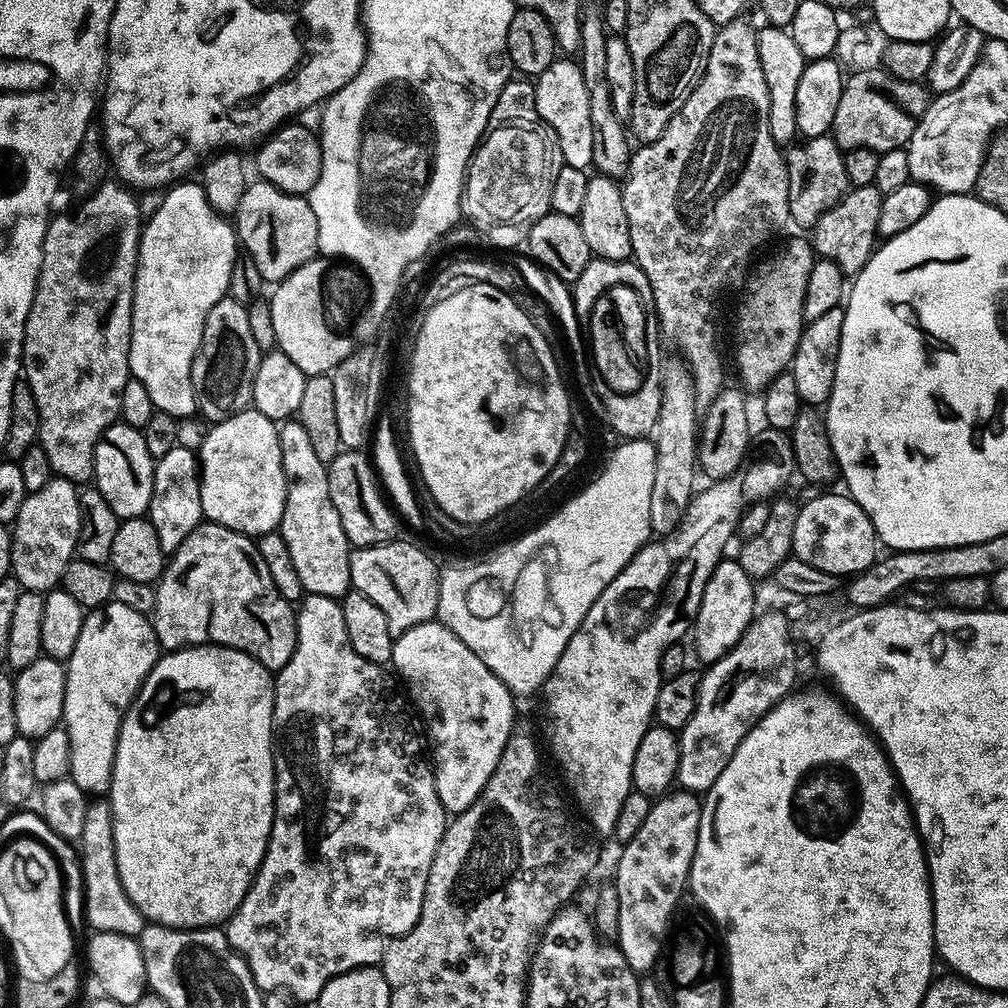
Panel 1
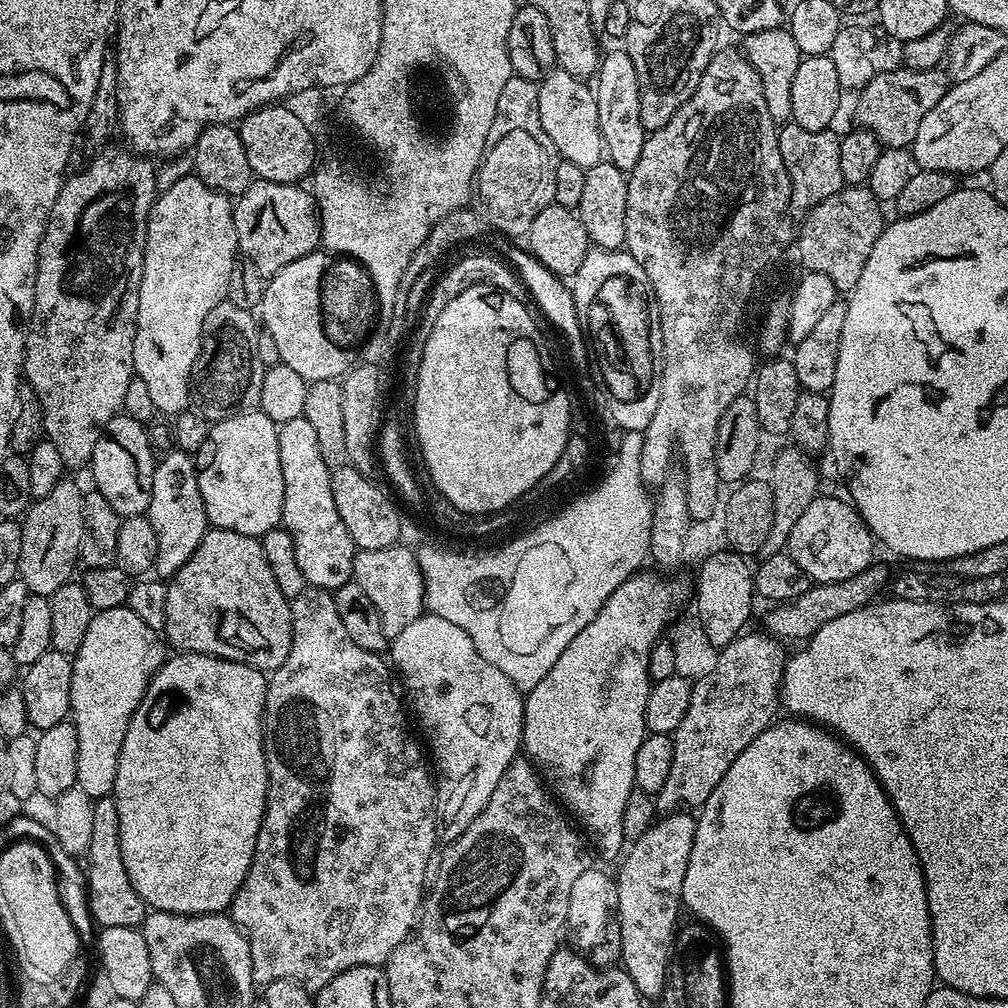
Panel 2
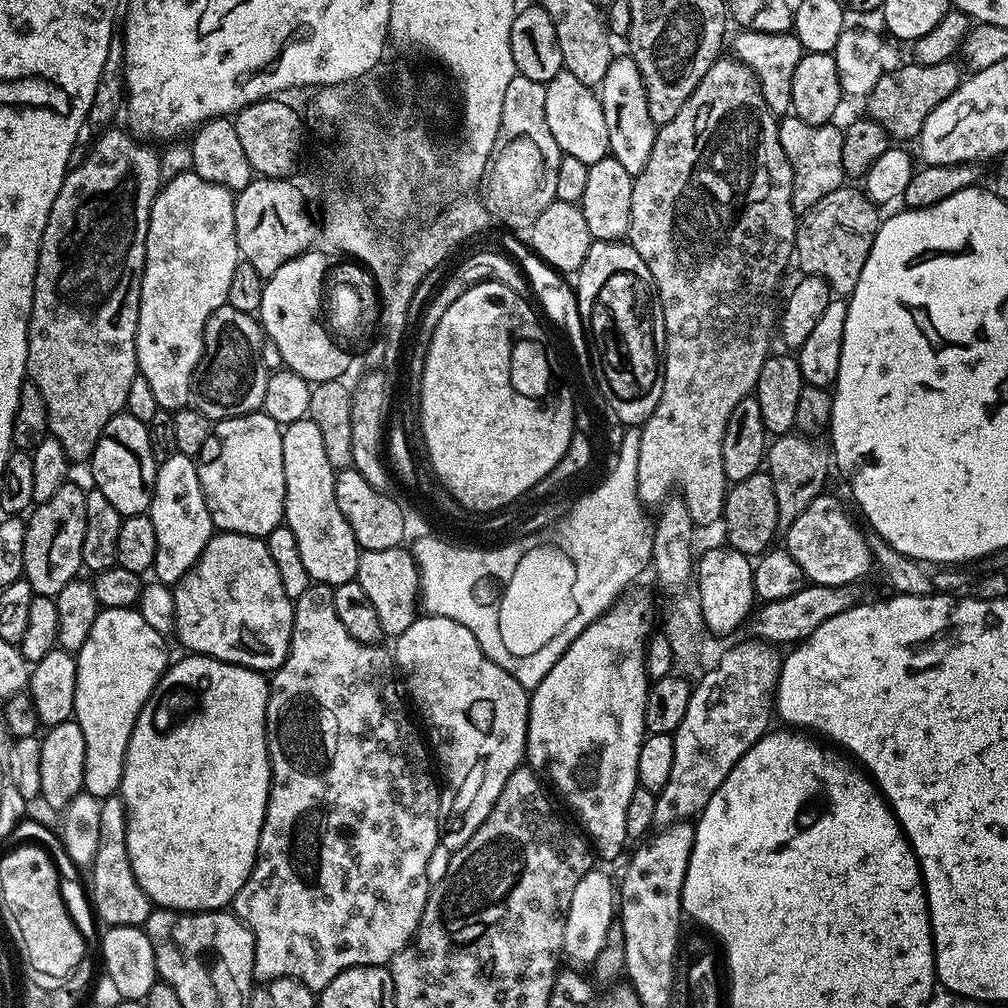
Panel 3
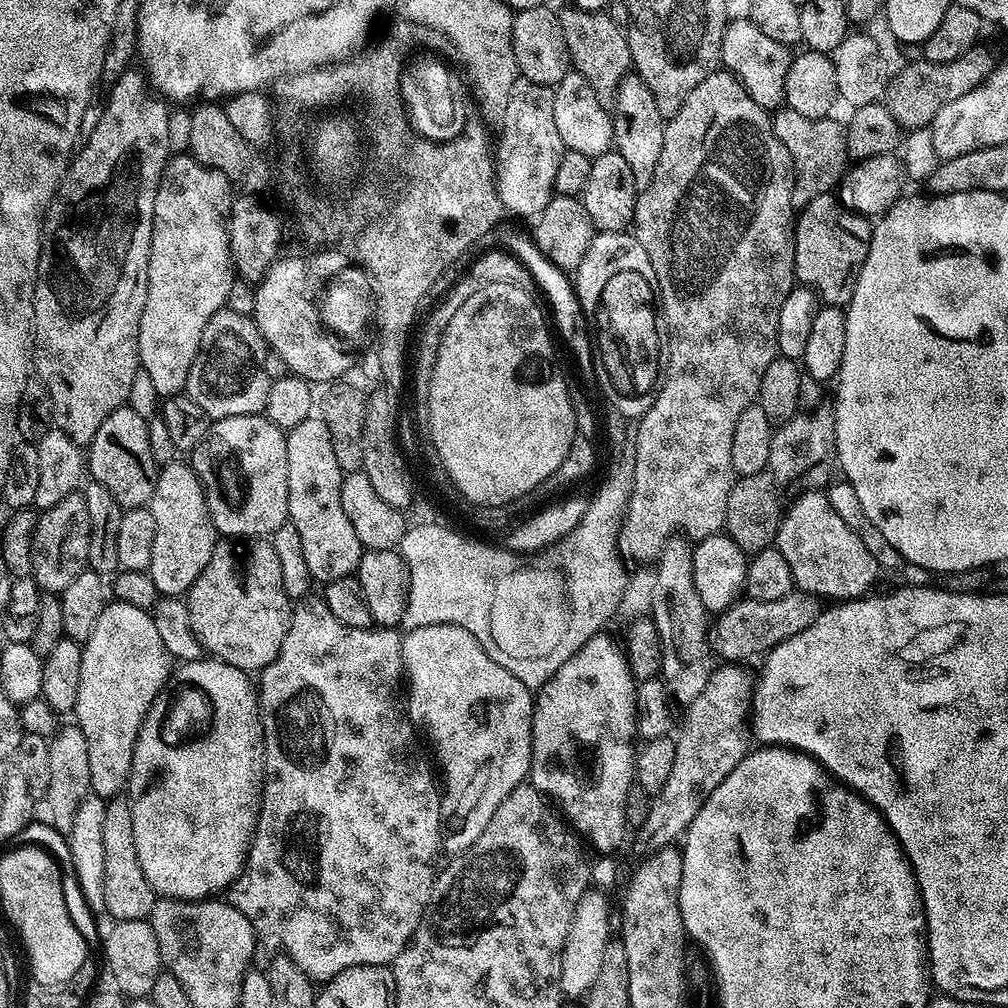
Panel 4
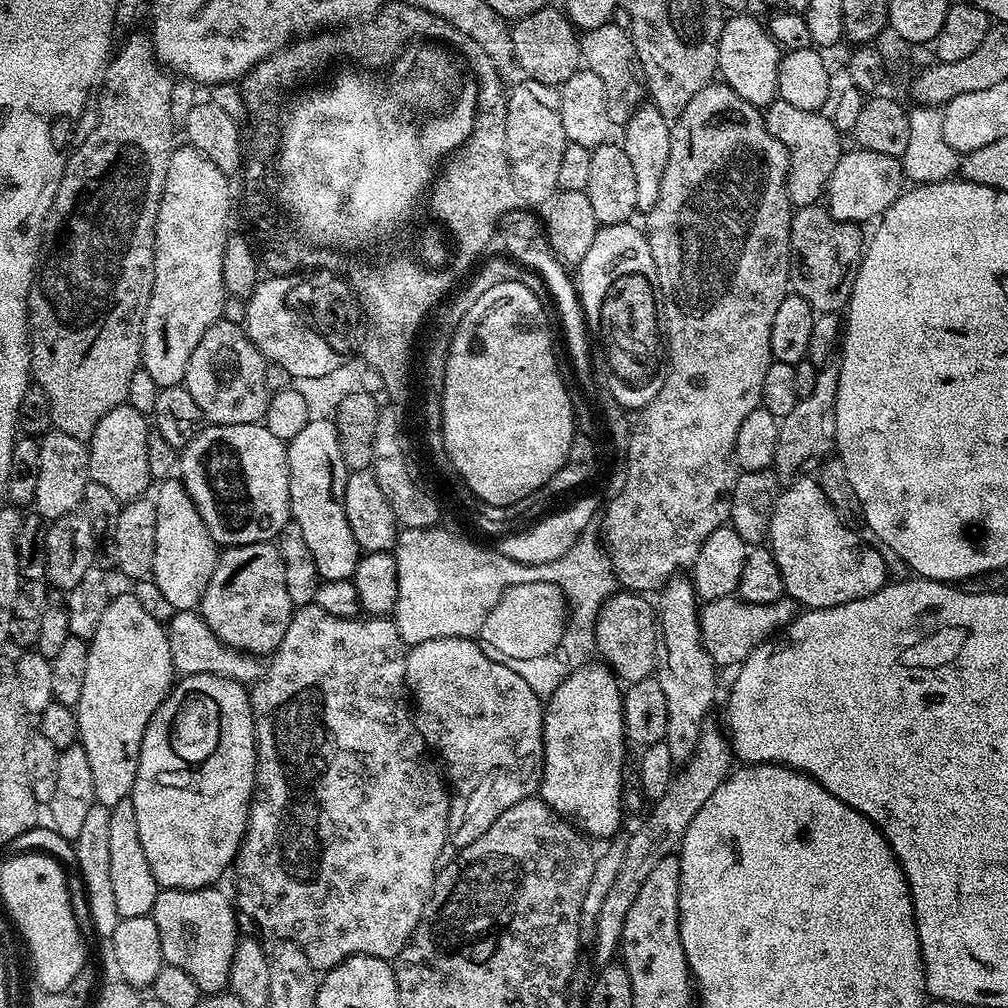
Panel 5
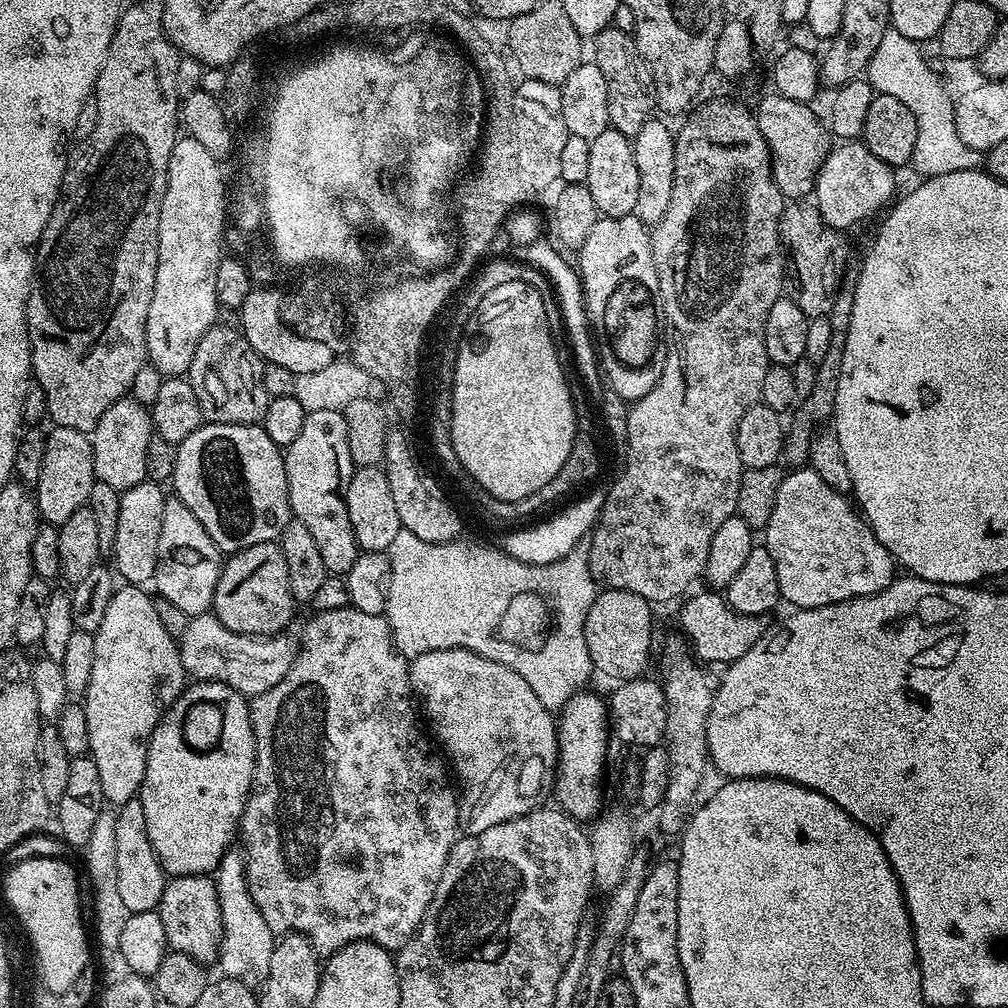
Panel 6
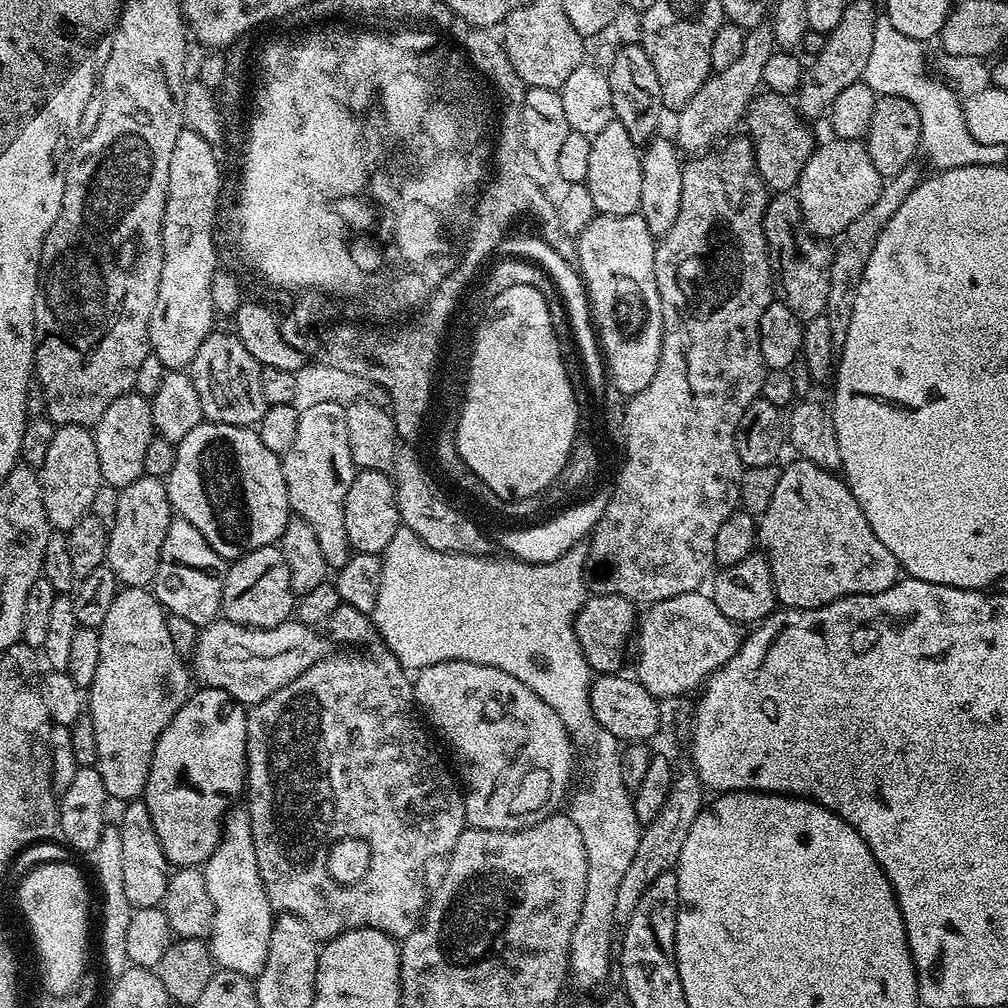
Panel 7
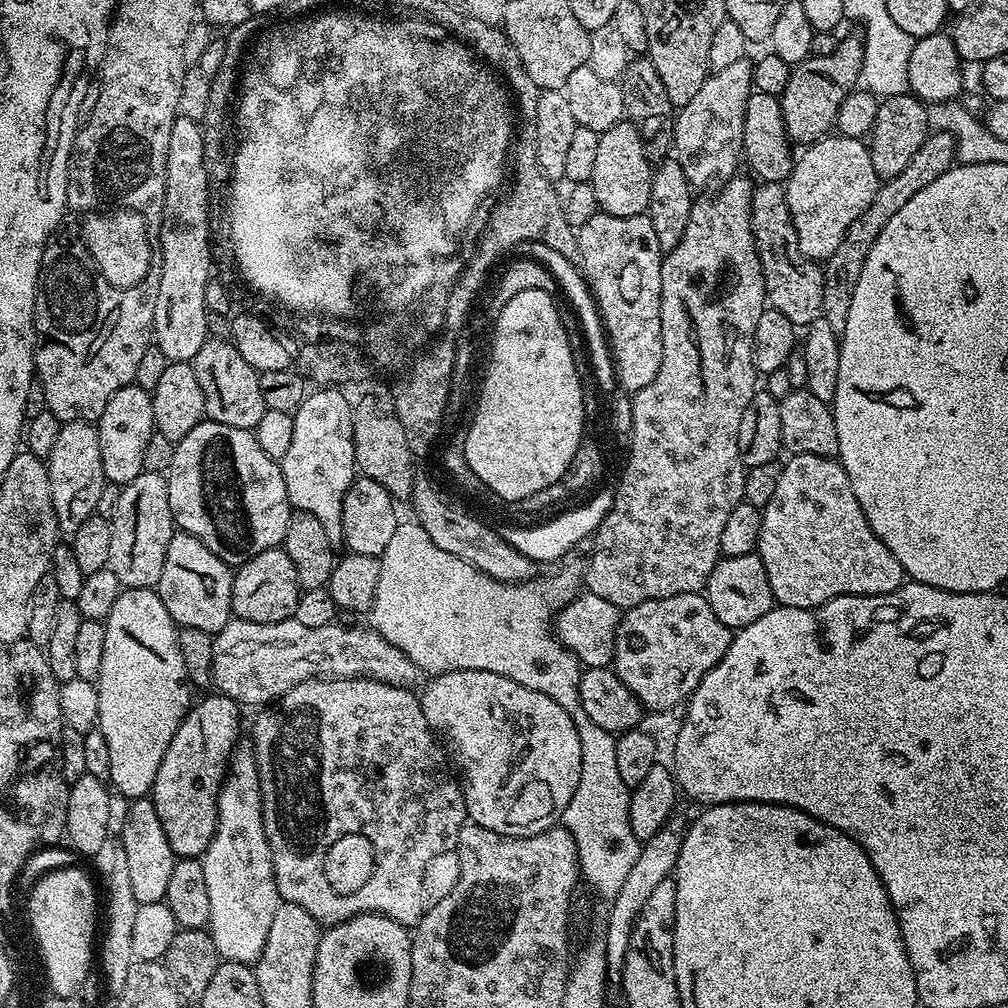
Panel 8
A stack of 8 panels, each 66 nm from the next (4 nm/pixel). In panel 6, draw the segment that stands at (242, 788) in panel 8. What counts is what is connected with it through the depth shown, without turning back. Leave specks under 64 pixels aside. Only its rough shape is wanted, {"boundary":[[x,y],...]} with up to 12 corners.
{"boundary":[[244,858],[214,869],[225,977],[259,989],[276,940],[254,906]]}

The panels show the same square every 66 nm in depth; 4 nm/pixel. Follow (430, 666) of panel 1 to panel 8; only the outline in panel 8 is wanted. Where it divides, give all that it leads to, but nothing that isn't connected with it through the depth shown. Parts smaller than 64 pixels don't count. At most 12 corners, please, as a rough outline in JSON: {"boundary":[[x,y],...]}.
{"boundary":[[490,670],[423,685],[468,820],[553,827],[582,778],[570,714]]}

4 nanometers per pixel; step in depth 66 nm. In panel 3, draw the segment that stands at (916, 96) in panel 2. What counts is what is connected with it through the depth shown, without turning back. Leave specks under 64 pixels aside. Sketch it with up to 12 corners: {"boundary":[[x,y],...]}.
{"boundary":[[955,59],[878,78],[867,115],[900,142],[960,85]]}

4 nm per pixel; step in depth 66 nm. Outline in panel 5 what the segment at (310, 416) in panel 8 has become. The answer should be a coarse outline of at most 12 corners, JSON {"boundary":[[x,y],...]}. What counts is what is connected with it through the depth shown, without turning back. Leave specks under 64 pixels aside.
{"boundary":[[335,419],[287,441],[291,519],[321,580],[351,580]]}

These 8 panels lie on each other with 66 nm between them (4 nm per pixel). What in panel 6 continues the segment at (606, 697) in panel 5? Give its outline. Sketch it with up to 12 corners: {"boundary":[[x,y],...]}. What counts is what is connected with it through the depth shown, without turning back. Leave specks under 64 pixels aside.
{"boundary":[[575,692],[558,712],[555,803],[601,815],[605,697]]}

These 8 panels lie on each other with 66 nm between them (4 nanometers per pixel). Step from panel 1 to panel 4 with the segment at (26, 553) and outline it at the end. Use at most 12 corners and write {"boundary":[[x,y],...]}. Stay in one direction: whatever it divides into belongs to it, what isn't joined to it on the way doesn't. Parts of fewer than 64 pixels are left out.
{"boundary":[[83,495],[39,513],[32,570],[62,593],[88,568],[90,514]]}

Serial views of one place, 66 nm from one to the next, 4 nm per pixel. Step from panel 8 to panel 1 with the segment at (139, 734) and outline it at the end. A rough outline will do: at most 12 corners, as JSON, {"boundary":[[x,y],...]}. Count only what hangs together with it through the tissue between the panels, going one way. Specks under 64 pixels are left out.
{"boundary":[[91,609],[66,662],[70,779],[112,786],[120,717],[160,659],[145,613]]}

